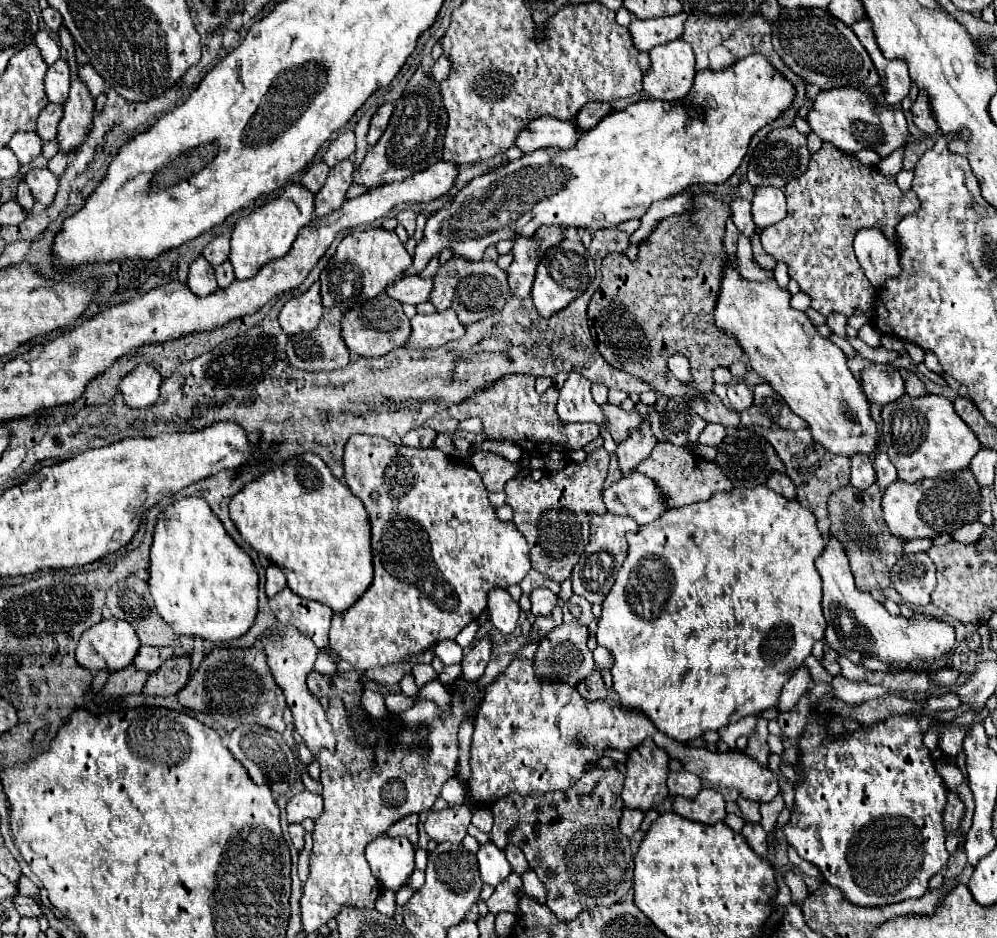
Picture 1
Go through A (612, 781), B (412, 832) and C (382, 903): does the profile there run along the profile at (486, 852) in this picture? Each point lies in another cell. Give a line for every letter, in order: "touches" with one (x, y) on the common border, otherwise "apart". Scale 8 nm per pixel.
A: touches (496, 846)
B: apart
C: apart

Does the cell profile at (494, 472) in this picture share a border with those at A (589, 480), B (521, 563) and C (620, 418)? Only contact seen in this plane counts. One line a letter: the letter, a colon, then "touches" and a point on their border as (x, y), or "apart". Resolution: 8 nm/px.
A: touches (508, 480)
B: touches (480, 478)
C: apart

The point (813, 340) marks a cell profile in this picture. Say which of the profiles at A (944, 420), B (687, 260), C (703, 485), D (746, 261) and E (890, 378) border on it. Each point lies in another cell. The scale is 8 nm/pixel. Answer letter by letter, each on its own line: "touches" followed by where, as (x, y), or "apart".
A: touches (879, 436)
B: touches (714, 317)
C: apart
D: touches (746, 278)
E: touches (863, 392)

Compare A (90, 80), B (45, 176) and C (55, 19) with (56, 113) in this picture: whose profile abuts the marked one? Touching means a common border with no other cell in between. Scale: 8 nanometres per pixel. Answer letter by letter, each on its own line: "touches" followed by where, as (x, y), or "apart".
A: apart
B: apart
C: apart

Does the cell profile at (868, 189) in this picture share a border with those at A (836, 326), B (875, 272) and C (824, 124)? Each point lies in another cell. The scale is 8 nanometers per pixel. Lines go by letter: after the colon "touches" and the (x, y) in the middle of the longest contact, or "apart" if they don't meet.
A: touches (838, 312)
B: touches (879, 229)
C: touches (838, 148)

